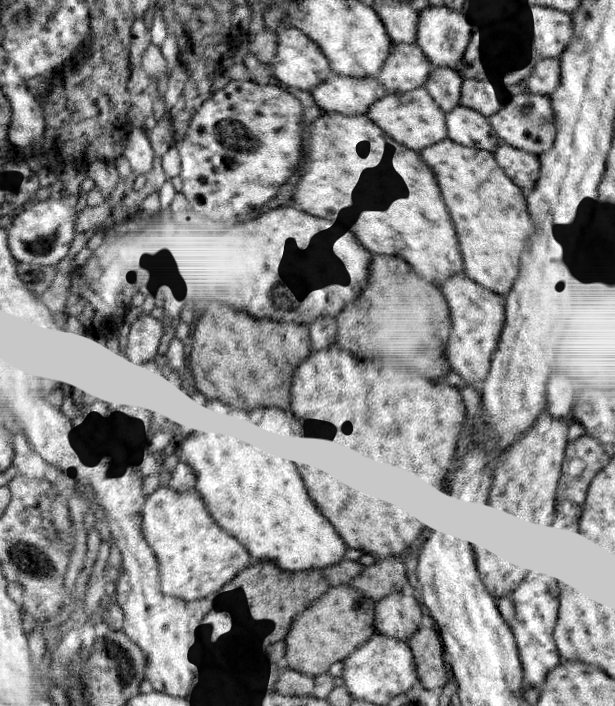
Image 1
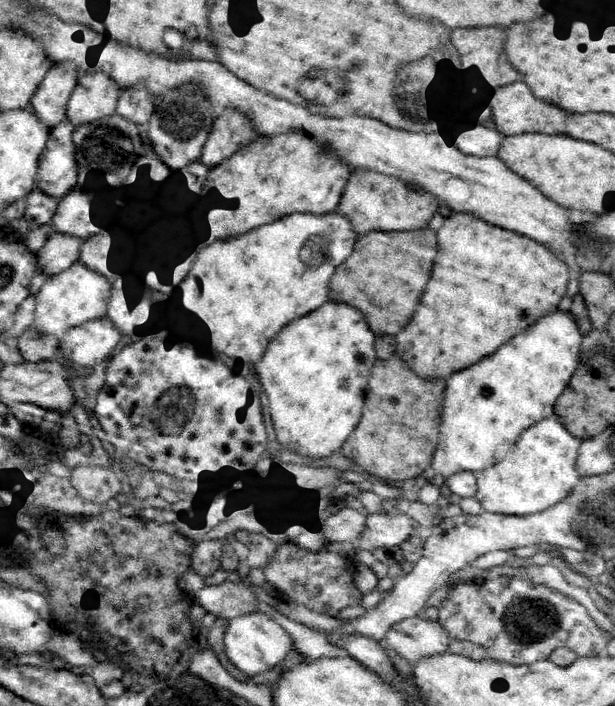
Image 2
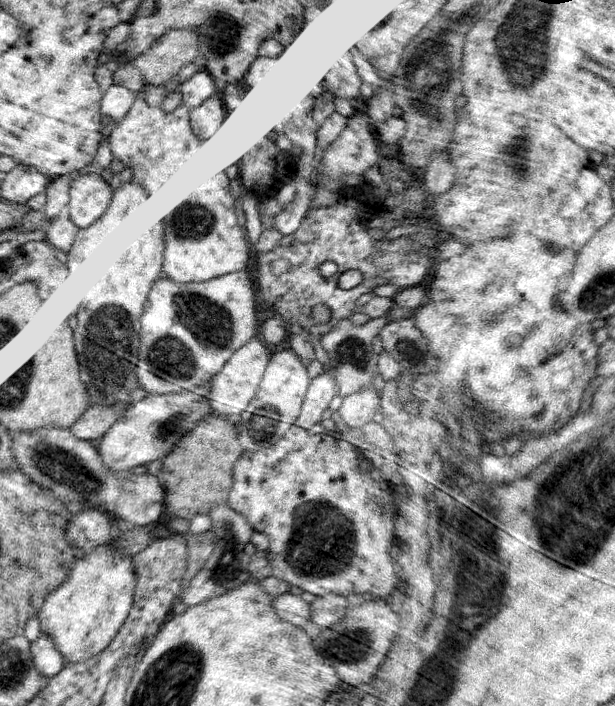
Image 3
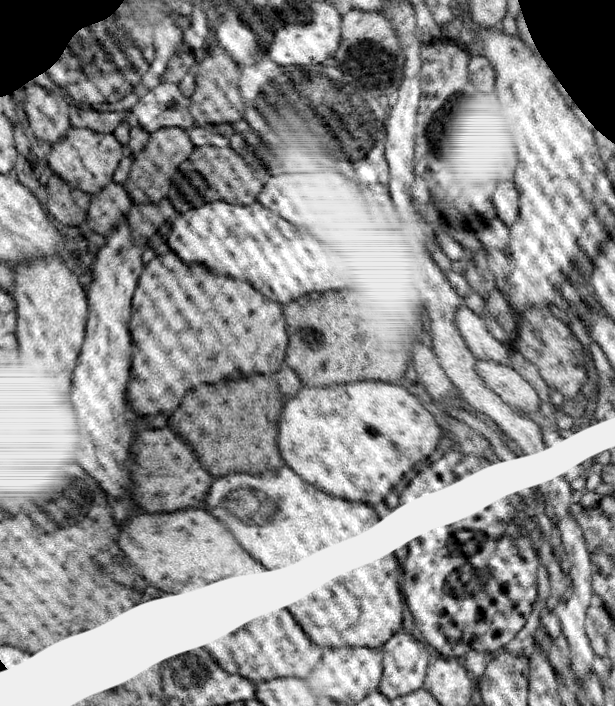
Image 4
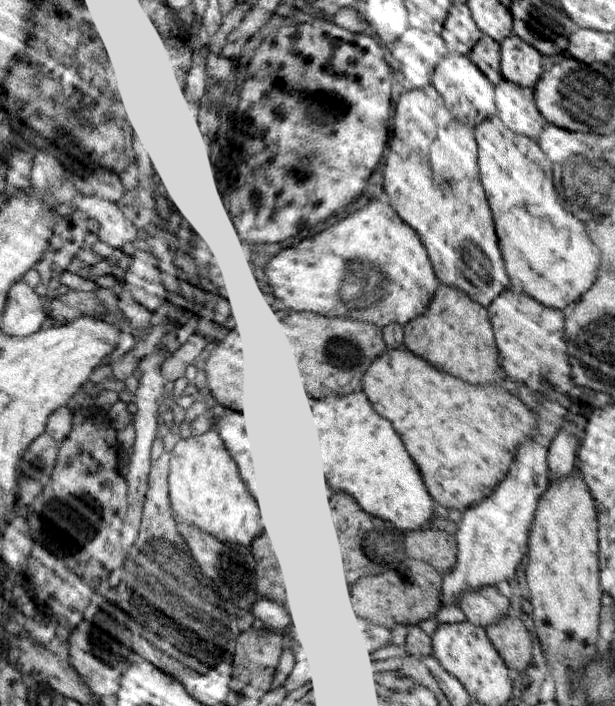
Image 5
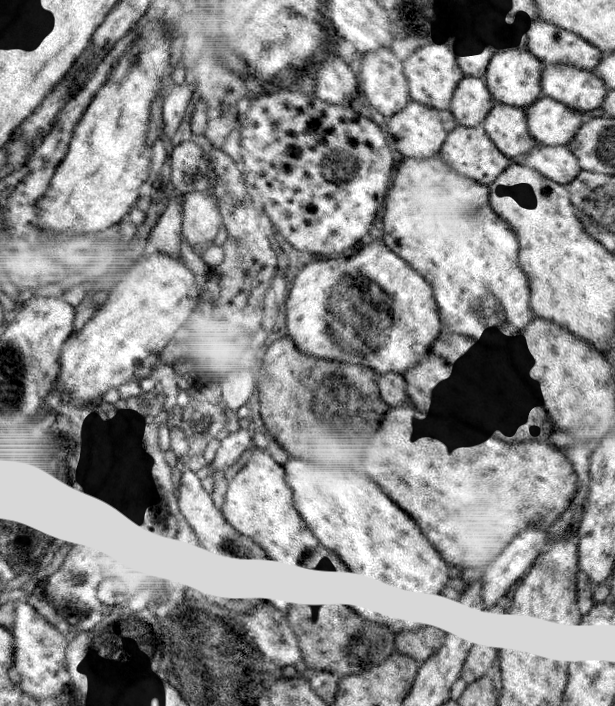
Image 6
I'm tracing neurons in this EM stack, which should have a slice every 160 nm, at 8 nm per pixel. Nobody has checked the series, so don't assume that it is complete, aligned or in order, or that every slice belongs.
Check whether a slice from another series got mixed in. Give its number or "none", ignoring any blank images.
3

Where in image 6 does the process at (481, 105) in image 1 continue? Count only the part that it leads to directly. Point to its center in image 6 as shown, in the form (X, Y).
(551, 122)

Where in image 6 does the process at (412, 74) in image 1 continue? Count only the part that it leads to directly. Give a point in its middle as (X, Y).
(472, 101)

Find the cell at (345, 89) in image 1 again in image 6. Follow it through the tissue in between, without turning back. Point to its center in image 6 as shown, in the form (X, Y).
(419, 133)

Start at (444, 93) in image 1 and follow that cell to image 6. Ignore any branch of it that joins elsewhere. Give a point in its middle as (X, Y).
(507, 126)

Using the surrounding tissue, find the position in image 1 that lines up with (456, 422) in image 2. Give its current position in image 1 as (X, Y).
(252, 453)

